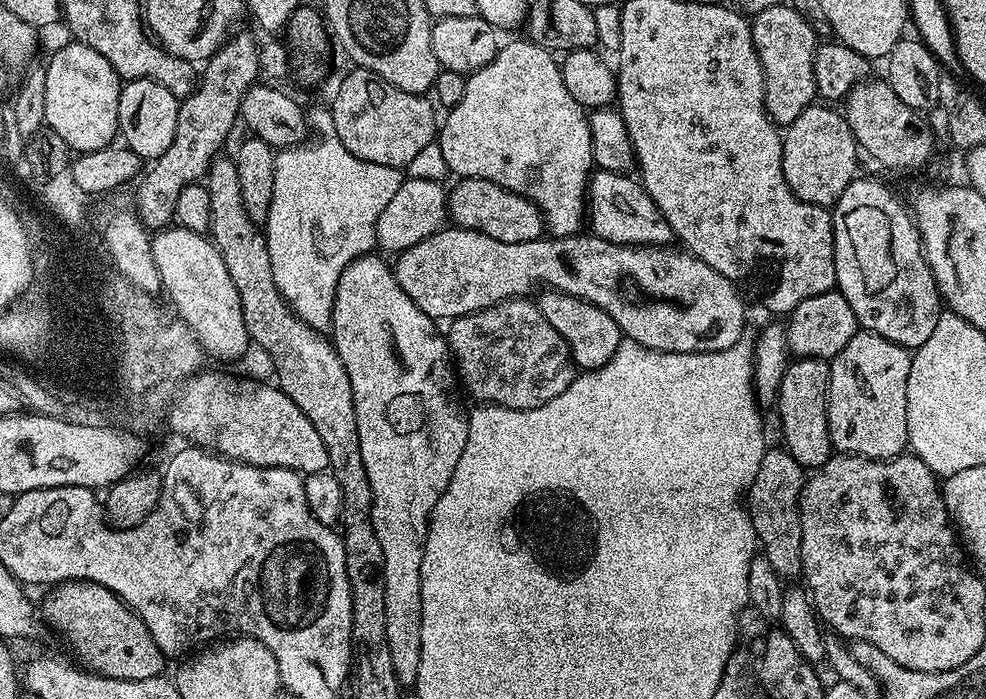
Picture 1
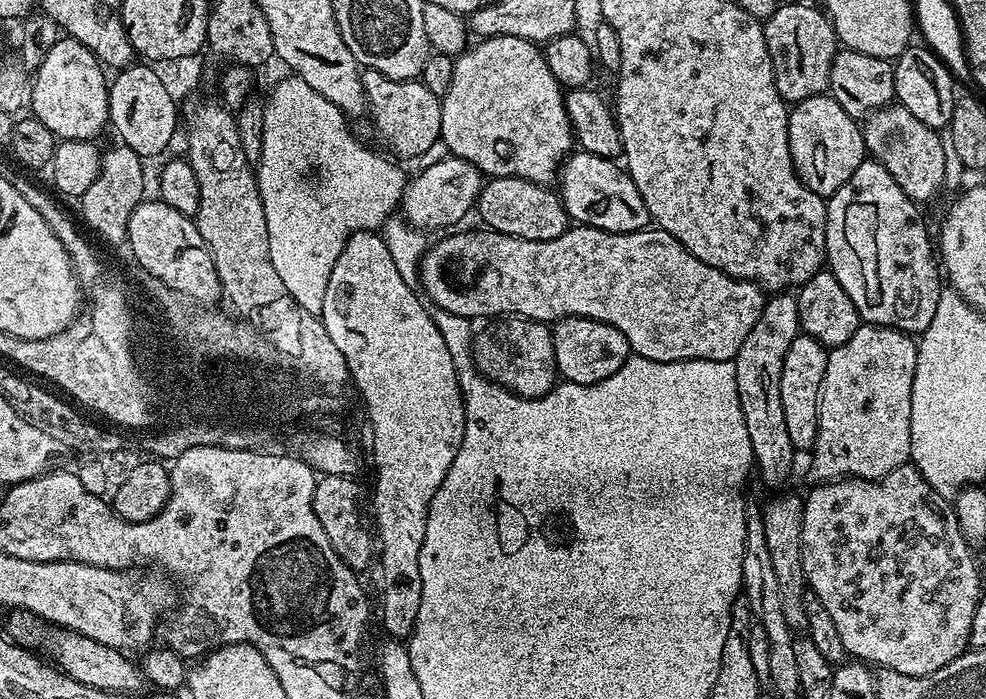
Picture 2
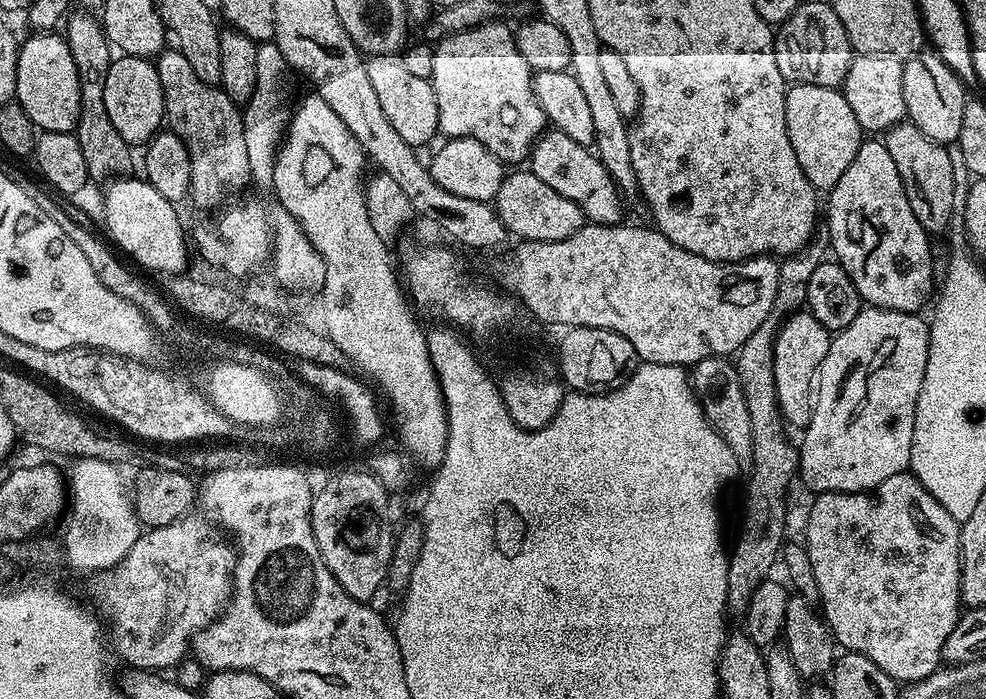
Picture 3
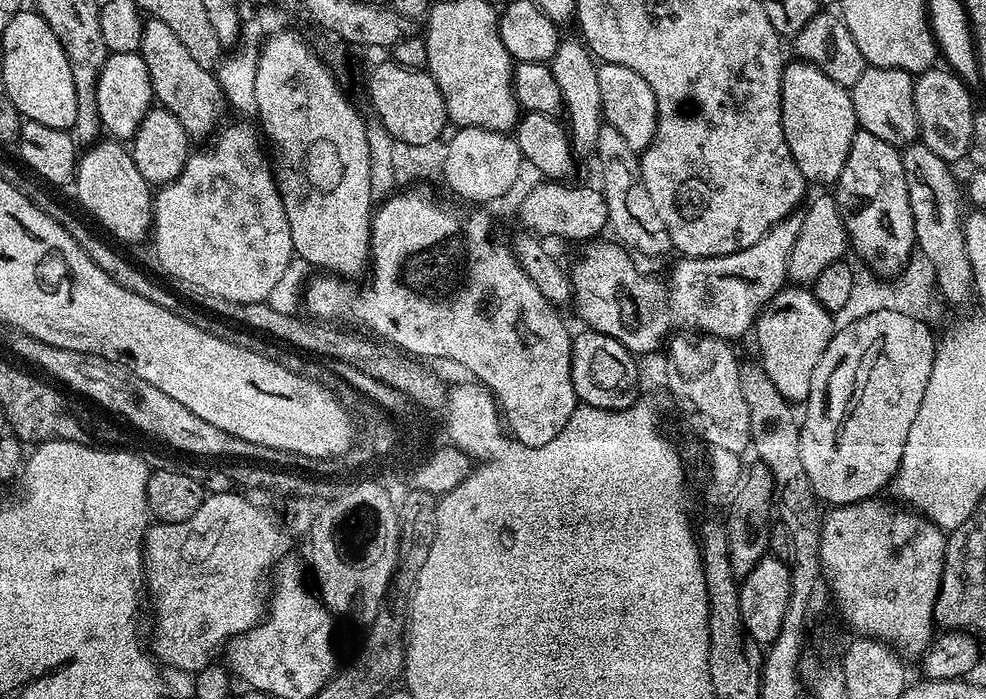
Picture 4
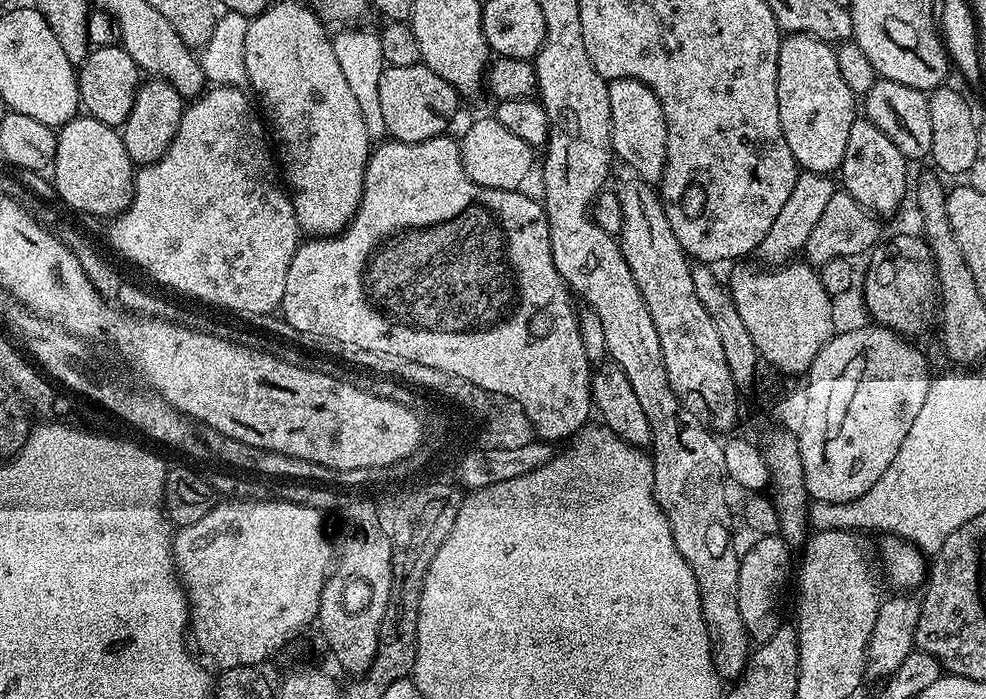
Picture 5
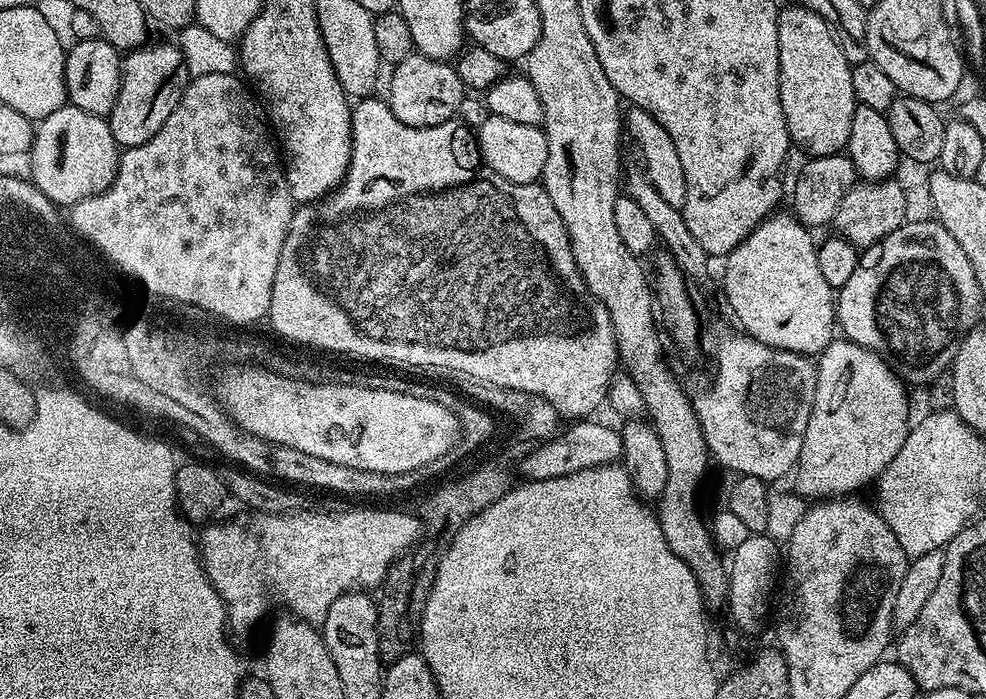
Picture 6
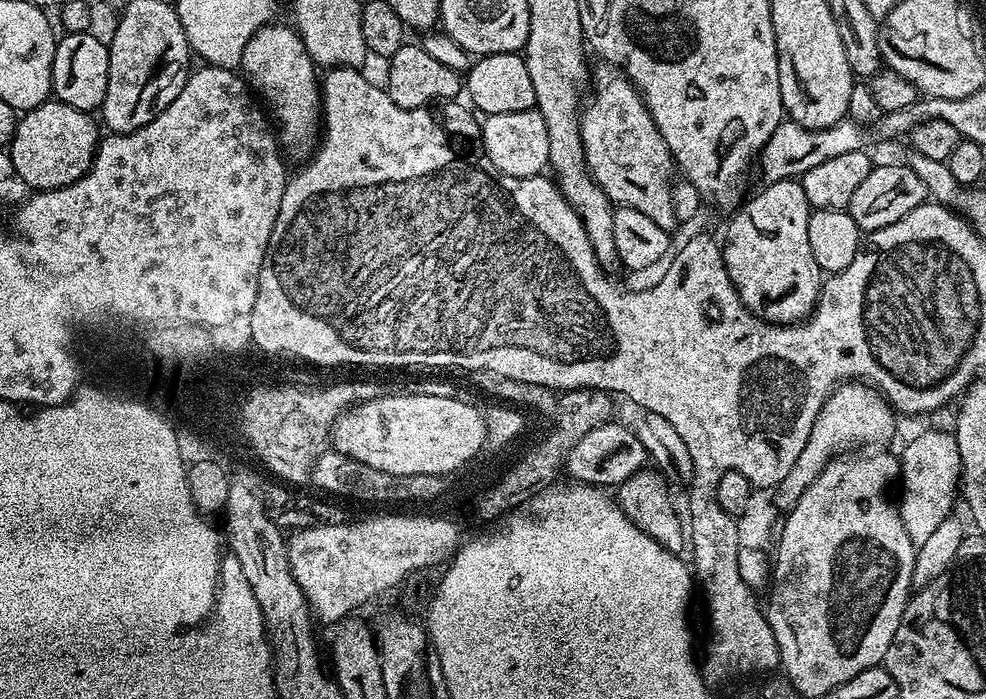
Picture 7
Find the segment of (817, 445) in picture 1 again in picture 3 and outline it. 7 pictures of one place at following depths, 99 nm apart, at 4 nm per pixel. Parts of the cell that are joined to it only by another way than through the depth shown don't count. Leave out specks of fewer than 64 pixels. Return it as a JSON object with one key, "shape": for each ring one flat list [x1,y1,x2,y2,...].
{"shape":[[807,310,793,312,780,325,780,331,777,332,776,341,774,342,774,382,776,383,780,415,783,416,785,425,792,427,793,424,797,430,807,428,812,417,814,385,818,379,820,363,822,362,822,358,826,358,826,350,830,350,832,337,833,333,829,332,827,328,824,328,822,322,818,322,818,318,814,318,811,312]]}

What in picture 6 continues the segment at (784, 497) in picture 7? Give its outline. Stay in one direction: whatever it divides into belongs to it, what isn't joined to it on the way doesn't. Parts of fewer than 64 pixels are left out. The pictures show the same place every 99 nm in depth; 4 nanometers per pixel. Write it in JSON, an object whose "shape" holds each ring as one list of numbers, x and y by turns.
{"shape":[[847,338,833,339,832,343,819,353,815,366,814,402,804,441,800,447,800,462,795,473,797,476,794,488,804,498,844,498,849,494,859,493,856,491,866,487,868,483,869,487,884,473,886,466,894,462,894,454,902,450,902,442,906,442,910,431,909,389,885,357,858,346]]}

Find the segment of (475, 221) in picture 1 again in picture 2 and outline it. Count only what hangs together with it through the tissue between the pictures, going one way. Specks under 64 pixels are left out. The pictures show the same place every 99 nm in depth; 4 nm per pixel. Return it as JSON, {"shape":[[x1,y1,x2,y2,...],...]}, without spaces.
{"shape":[[493,176,481,187,478,213,493,232,527,240,549,240,568,231,570,221,564,202,551,187,517,176]]}

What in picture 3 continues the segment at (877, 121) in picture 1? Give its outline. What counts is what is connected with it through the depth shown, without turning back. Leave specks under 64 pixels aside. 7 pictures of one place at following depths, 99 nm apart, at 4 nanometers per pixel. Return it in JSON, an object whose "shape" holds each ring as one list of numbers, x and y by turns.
{"shape":[[910,122,896,124,882,136,886,150,890,150,890,158,894,158,894,166,898,166,898,178,902,178,904,189,910,202,910,210,914,210,914,218,929,234,948,232,948,220,952,216,954,206,954,156,947,147,922,134,918,126]]}

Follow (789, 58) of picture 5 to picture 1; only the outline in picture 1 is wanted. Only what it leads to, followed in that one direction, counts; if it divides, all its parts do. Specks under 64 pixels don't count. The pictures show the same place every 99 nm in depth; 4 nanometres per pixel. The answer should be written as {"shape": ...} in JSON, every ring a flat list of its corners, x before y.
{"shape":[[813,102,782,132,782,174,792,193,802,202,835,205,842,190,846,190,846,186,850,186,850,182,858,176,856,139,843,115,832,108,835,107,824,102]]}

